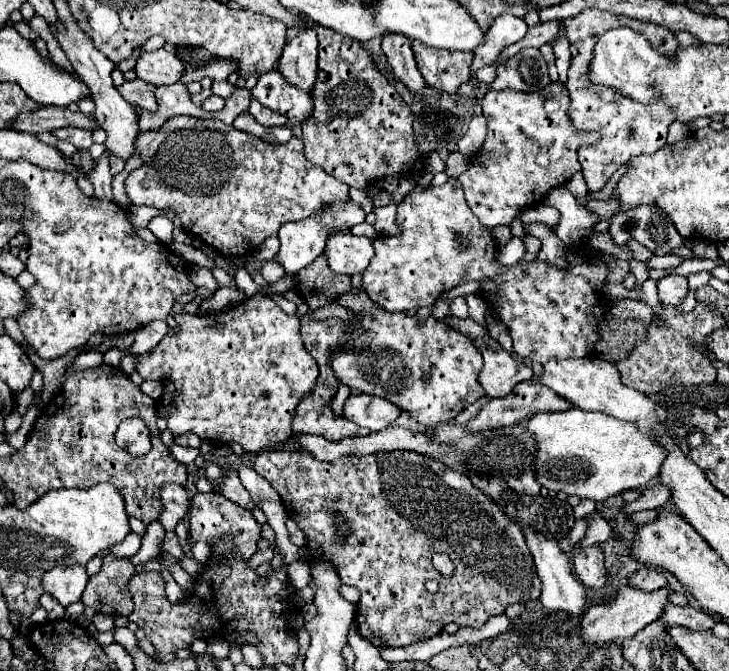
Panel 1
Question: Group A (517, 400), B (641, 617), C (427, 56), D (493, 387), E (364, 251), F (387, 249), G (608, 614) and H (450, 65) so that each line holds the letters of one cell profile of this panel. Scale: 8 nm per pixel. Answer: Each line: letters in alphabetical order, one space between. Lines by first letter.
A
B G
C H
D
E
F

